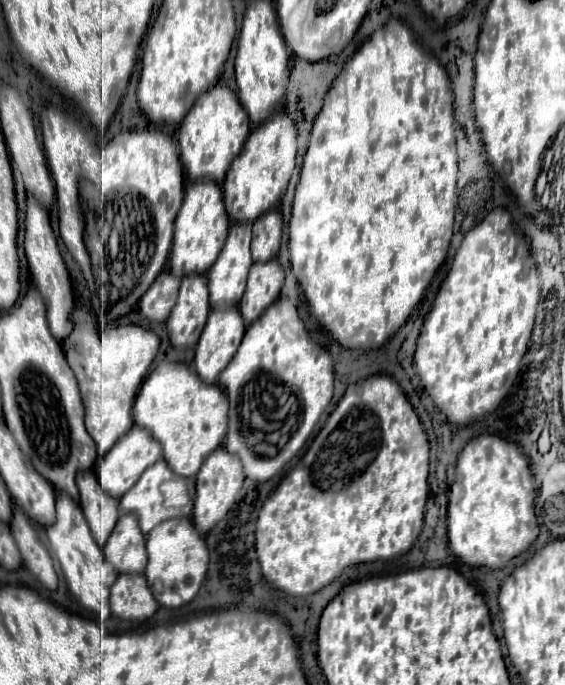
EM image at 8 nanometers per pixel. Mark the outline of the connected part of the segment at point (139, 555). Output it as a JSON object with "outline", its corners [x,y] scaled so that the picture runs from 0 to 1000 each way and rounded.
{"outline":[[[237,749],[212,752],[195,787],[184,796],[184,813],[205,836],[255,836],[258,828],[258,787],[244,772]]]}

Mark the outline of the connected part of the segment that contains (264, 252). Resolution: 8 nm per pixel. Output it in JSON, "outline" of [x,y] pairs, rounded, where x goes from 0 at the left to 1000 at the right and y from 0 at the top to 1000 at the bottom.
{"outline":[[[485,305],[485,311],[471,311],[464,323],[450,323],[446,331],[446,378],[474,381],[485,378],[499,349],[499,311]]]}

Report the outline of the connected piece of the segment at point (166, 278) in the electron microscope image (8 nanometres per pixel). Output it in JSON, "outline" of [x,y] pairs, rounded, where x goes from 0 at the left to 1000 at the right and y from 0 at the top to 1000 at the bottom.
{"outline":[[[301,393],[283,396],[265,422],[248,436],[248,454],[265,469],[294,469],[301,460],[319,422],[319,407],[301,399]]]}

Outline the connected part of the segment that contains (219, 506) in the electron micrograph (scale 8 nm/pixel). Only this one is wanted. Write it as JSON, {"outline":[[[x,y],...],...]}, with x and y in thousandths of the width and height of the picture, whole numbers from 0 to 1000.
{"outline":[[[386,653],[379,661],[372,661],[372,667],[365,667],[347,696],[347,731],[343,731],[343,746],[340,746],[340,761],[358,781],[365,781],[411,743],[428,714],[428,702],[432,702],[428,673],[421,673],[414,661],[404,661],[400,653]]]}

